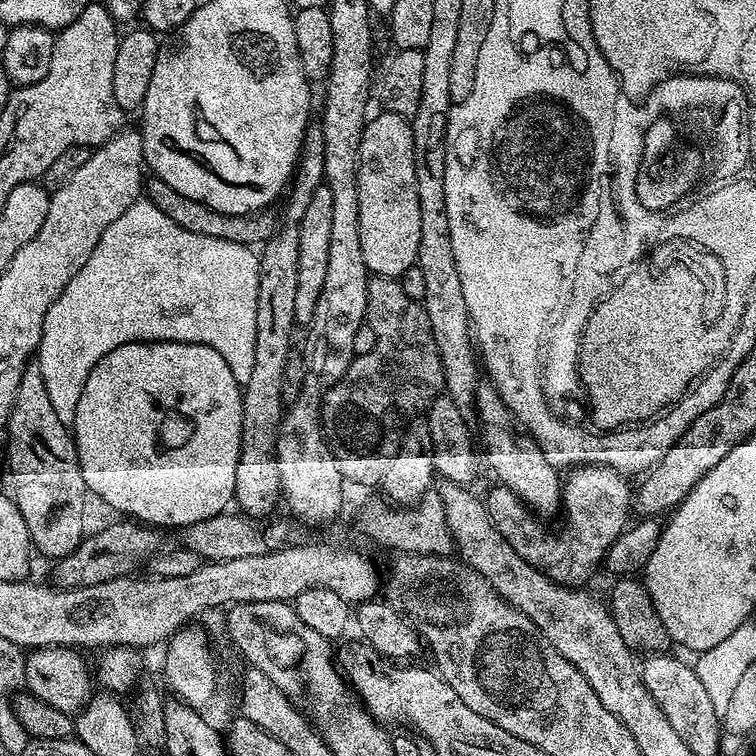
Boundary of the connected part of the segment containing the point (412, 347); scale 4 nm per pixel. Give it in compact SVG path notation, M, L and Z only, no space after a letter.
M371 277L367 288L367 314L365 316L367 323L374 334L380 334L380 342L378 342L378 350L365 356L357 356L353 359L352 365L346 370L346 374L334 386L330 386L330 390L326 390L324 401L320 407L320 424L324 427L324 438L328 442L328 448L334 454L334 458L338 462L338 466L342 470L345 481L349 485L352 484L376 484L379 485L386 474L386 465L390 462L390 458L394 458L394 454L398 450L400 440L404 436L406 427L406 418L415 417L417 414L423 413L428 405L436 399L437 396L444 392L444 375L442 374L442 358L438 358L438 350L434 346L434 338L430 334L430 318L426 315L426 310L421 301L410 298L403 290L399 279L395 277Z

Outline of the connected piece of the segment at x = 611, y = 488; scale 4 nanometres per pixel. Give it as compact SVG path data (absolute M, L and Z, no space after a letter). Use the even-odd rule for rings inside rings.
M581 464L562 480L562 517L564 529L551 532L541 517L527 508L508 488L495 486L486 495L488 513L502 538L522 554L530 566L545 572L556 584L583 585L583 580L596 568L592 556L607 557L608 548L628 527L634 512L634 484L616 468L605 464Z

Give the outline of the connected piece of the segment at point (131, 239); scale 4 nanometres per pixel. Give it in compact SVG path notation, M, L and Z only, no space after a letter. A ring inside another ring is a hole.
M147 198L135 200L126 210L126 214L114 218L106 230L102 230L102 238L98 238L98 246L86 258L86 266L70 278L66 290L58 294L58 298L46 310L46 318L42 326L42 338L38 349L38 363L42 370L42 382L46 382L46 395L50 398L50 406L58 414L58 419L66 425L74 422L74 414L78 414L78 398L82 398L82 386L86 386L86 378L90 378L90 370L110 350L118 350L123 344L138 344L145 340L173 340L174 342L186 342L187 344L201 344L210 346L210 350L218 350L222 358L226 358L226 366L234 370L234 378L242 386L250 382L250 374L254 370L254 334L258 334L258 278L260 277L260 257L249 245L227 241L225 238L207 237L205 234L196 234L191 230L184 230L173 219L168 218L162 210L158 210L154 202Z

